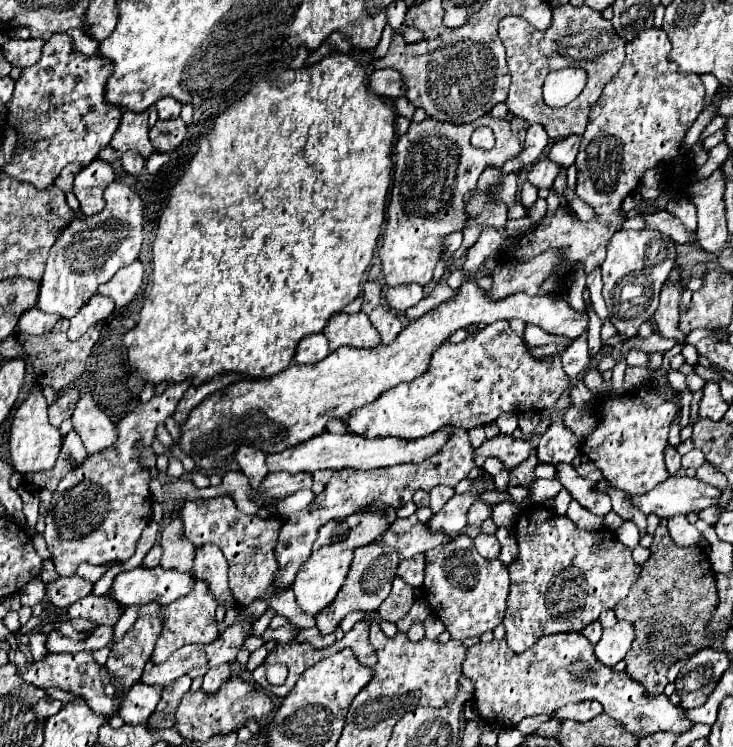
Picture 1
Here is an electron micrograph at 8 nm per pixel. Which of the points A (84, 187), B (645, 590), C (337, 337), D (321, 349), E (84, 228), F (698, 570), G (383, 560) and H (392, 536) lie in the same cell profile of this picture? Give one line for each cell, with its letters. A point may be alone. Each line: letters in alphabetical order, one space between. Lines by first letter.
A
B F
C
D
E
G
H

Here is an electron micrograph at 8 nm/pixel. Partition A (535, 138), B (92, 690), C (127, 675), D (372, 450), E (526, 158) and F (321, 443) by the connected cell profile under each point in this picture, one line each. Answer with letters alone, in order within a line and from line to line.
A E
B
C
D F

